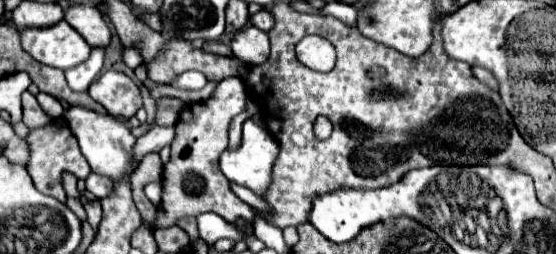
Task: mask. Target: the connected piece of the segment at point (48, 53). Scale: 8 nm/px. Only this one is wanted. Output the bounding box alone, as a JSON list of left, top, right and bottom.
[21,21,91,69]

